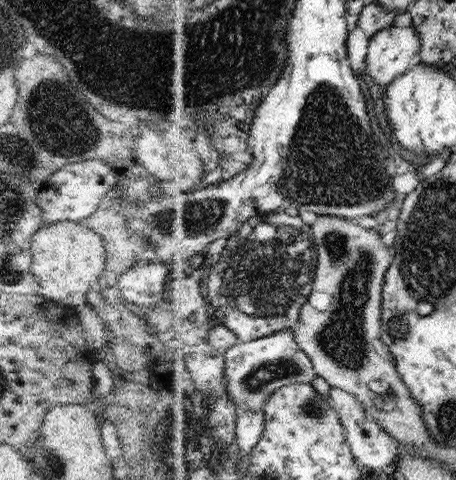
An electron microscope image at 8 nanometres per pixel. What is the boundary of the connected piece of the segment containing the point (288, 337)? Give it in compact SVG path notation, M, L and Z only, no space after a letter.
M282 330L267 338L250 343L238 343L227 354L228 394L238 406L239 414L265 411L270 396L283 386L311 384L318 377L310 356L301 350L295 330Z

